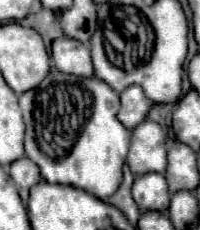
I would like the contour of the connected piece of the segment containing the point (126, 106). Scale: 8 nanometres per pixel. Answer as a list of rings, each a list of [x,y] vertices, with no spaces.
[[[129,86],[121,94],[121,110],[117,114],[119,122],[127,128],[135,128],[147,118],[147,112],[151,108],[151,102],[143,94],[141,86]]]

